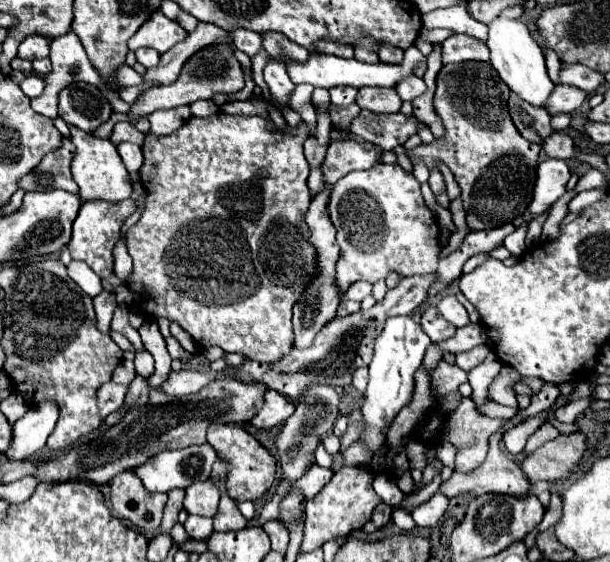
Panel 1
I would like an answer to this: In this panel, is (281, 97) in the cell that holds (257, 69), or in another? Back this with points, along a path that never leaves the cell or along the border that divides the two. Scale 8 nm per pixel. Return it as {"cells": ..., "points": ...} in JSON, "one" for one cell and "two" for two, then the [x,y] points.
{"cells":"two","points":[[270,58],[268,63],[266,63],[266,67],[264,67],[264,81],[270,90],[271,101]]}

